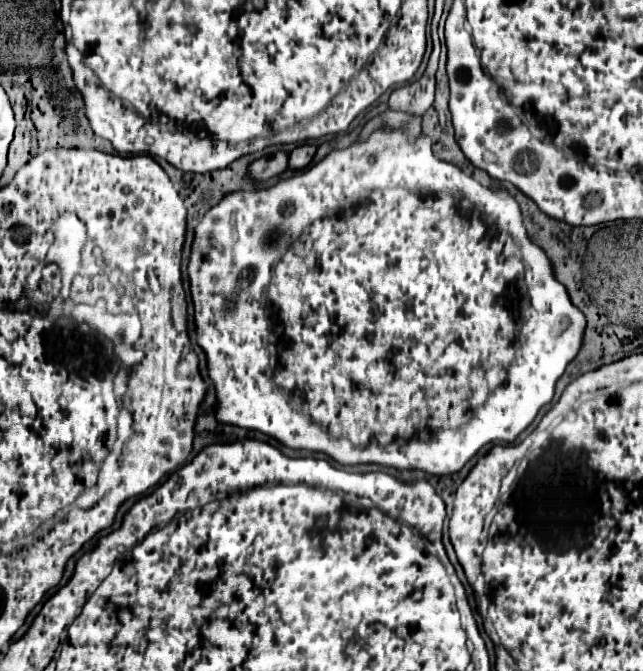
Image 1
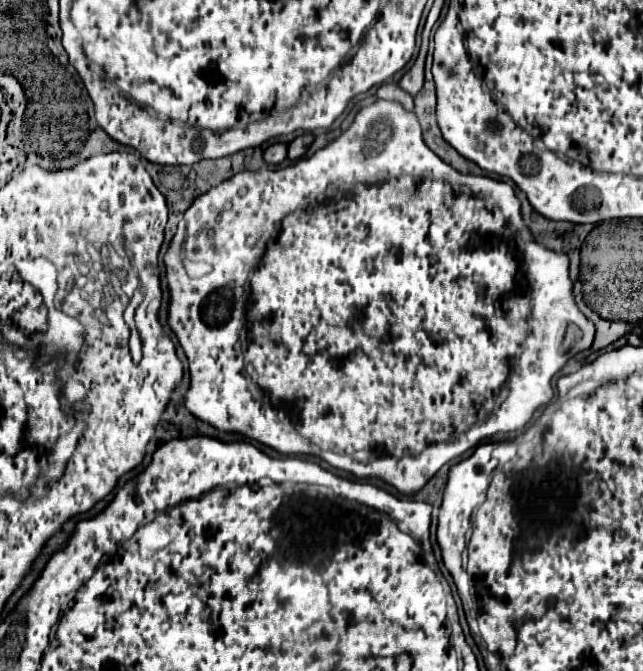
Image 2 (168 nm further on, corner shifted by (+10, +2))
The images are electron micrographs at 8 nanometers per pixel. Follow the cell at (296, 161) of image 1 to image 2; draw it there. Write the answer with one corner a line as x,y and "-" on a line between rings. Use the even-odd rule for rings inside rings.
302,134
302,136
298,136
296,140
292,140
292,142
288,144
288,158
290,158
290,160
298,160
298,158
308,150
308,146
312,144
312,140
314,140
312,134

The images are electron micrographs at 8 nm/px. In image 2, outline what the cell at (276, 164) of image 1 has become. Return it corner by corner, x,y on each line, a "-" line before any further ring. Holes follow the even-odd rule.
272,144
264,150
264,162
268,164
280,164
286,158
286,144

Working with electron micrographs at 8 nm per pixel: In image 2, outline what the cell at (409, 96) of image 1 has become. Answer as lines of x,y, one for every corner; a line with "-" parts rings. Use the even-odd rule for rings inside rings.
422,50
414,62
414,66
402,76
402,80
398,82
402,90
406,90
410,96
418,94
424,86
424,58
426,58
426,50

